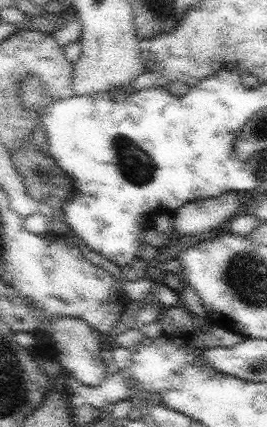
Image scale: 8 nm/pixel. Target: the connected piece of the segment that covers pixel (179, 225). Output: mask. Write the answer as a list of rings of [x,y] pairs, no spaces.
[[[235,191],[187,203],[172,214],[175,233],[191,236],[214,231],[221,222],[235,217],[239,206],[241,202]]]

